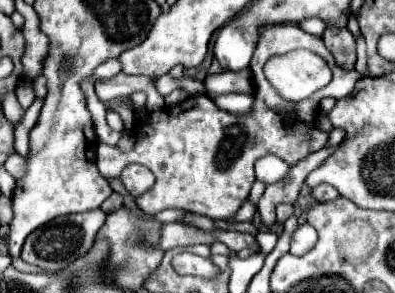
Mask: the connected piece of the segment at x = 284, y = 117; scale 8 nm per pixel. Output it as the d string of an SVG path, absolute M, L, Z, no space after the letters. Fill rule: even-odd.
M269 25L269 29L261 33L261 41L257 43L249 69L255 81L251 113L235 115L223 111L215 107L215 103L207 95L189 97L179 105L163 107L159 113L151 113L149 125L135 127L137 143L131 153L121 153L117 147L105 143L97 145L95 153L101 175L117 179L127 163L141 163L155 175L155 185L137 199L137 207L143 213L159 213L163 209L175 207L213 219L229 219L239 211L239 207L249 197L251 185L255 181L253 163L267 153L281 157L289 165L295 165L301 159L305 159L311 153L309 139L311 131L315 129L319 101L323 97L331 97L337 93L351 93L357 79L361 77L361 73L357 71L345 71L337 67L333 55L327 51L323 41L319 37L305 33L297 25ZM295 49L307 49L317 53L327 61L327 65L333 71L333 79L327 87L319 89L309 99L299 103L281 99L263 75L263 65L267 63L267 59L275 55L285 55Z

